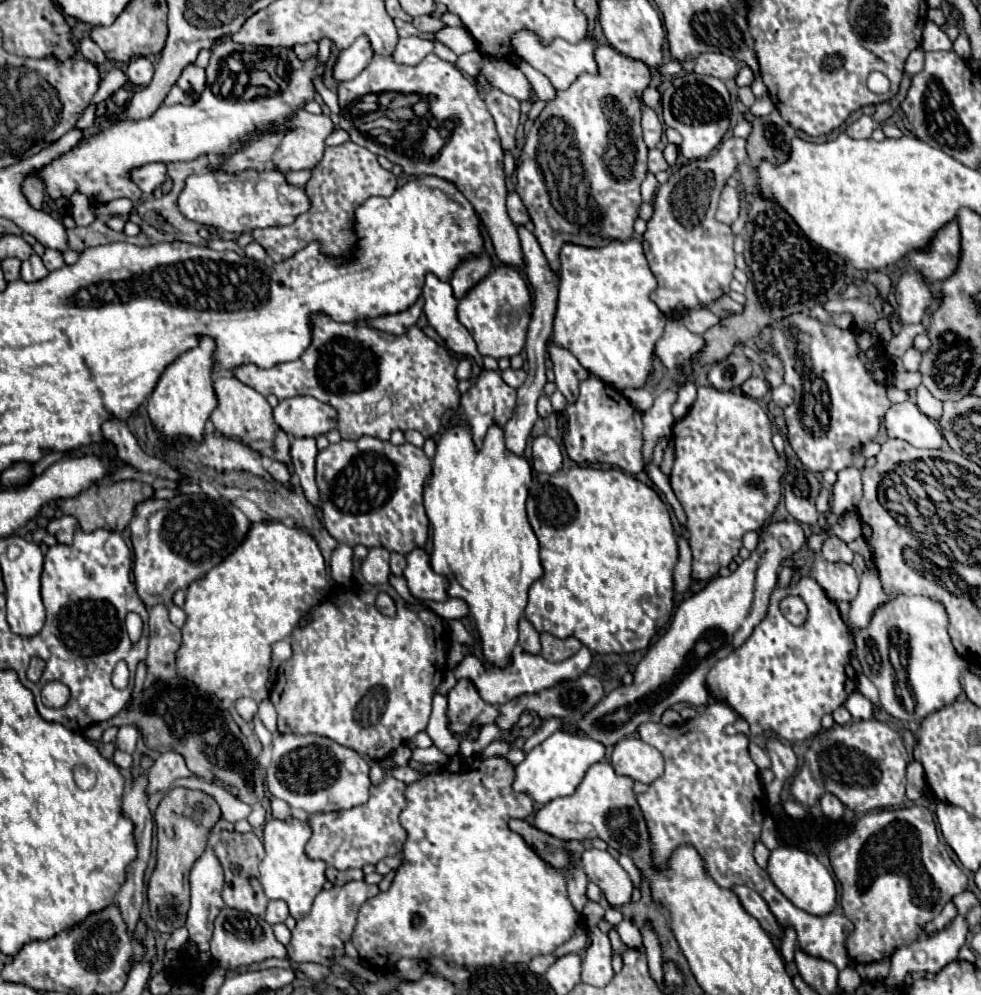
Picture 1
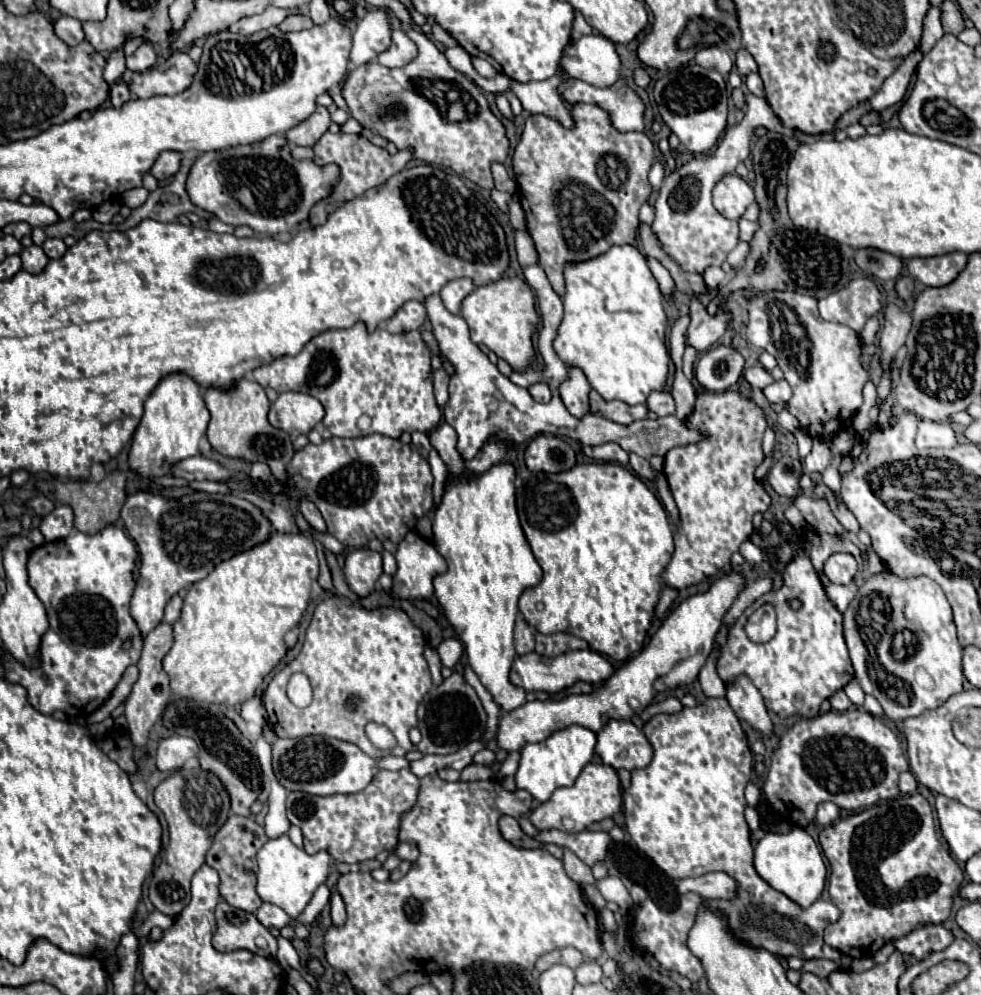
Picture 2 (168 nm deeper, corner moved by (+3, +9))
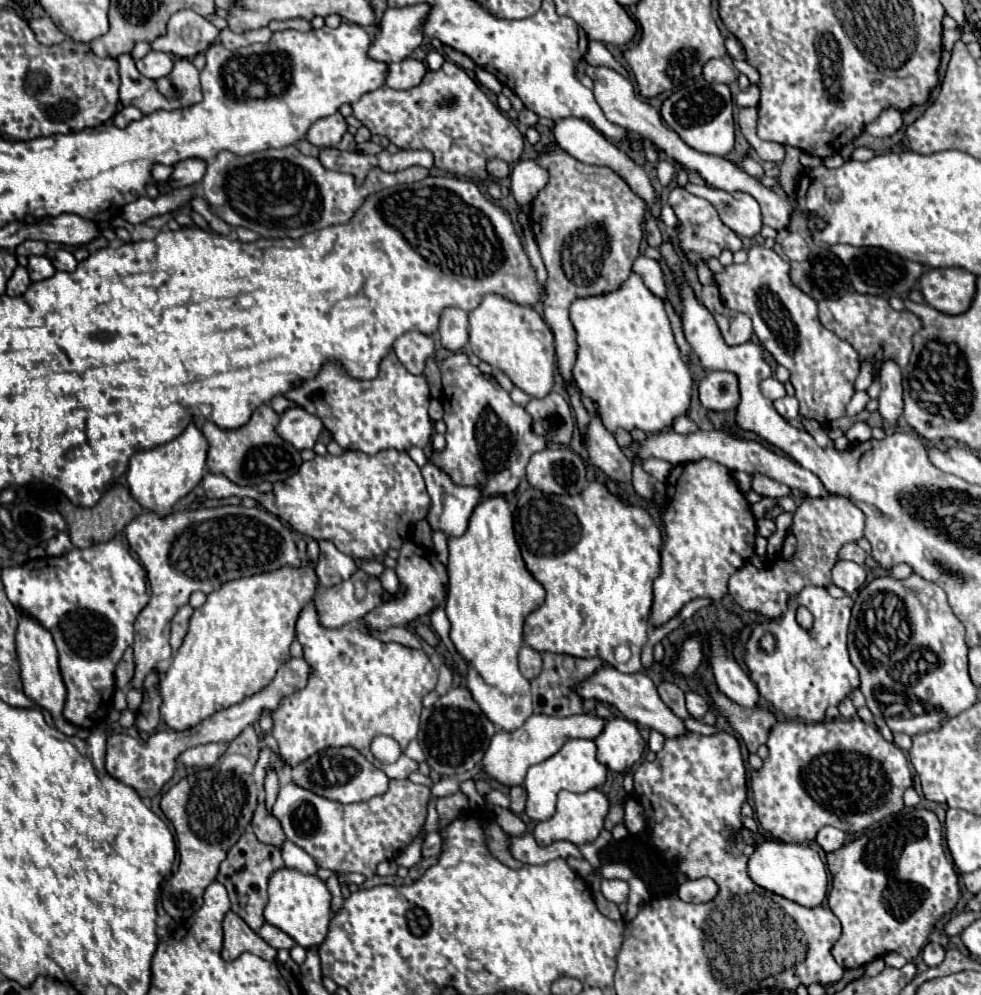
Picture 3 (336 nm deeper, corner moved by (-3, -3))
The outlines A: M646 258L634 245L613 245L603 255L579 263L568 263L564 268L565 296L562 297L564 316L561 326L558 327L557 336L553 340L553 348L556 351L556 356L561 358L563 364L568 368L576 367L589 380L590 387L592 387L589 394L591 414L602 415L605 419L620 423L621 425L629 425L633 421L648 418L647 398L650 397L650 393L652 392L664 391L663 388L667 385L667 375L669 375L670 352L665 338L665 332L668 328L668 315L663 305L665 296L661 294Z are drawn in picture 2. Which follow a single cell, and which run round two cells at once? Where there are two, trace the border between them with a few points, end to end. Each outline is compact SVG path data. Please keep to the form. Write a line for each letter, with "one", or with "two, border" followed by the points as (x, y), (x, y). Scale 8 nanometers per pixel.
A: two, border (592, 390), (606, 400), (617, 399), (632, 405), (645, 404)

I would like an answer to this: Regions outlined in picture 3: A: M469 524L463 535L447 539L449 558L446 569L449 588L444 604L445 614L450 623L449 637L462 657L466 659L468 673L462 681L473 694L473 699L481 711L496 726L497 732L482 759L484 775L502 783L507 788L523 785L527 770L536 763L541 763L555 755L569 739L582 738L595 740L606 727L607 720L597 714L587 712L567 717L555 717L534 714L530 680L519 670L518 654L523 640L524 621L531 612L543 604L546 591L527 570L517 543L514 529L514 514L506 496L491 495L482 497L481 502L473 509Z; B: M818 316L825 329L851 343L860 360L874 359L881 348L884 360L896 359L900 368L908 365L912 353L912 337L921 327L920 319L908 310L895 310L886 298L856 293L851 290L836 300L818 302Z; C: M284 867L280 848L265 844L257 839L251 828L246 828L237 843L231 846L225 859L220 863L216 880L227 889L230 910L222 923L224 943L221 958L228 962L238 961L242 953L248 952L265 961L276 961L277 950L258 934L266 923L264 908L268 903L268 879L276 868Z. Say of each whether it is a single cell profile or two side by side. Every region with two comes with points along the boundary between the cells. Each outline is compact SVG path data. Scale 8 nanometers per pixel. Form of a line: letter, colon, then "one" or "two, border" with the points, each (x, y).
A: two, border (534, 714), (521, 726), (513, 730), (497, 729)
B: one
C: two, border (230, 910), (235, 912), (257, 932)

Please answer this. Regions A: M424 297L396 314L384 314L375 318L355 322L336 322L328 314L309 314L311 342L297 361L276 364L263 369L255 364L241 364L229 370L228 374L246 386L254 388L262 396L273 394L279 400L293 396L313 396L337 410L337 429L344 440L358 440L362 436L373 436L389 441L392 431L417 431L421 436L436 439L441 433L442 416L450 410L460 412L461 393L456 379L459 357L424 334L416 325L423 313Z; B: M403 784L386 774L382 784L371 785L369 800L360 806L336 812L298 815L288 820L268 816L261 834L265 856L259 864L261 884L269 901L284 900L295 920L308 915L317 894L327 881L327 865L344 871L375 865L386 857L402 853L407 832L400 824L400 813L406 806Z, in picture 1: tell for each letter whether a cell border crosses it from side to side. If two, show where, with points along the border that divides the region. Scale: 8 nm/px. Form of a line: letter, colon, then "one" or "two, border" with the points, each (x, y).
A: two, border (365, 320), (373, 327), (393, 334), (402, 334), (413, 324), (415, 325)
B: two, border (306, 816), (311, 835), (305, 843), (304, 850), (310, 857), (321, 859), (326, 865)

